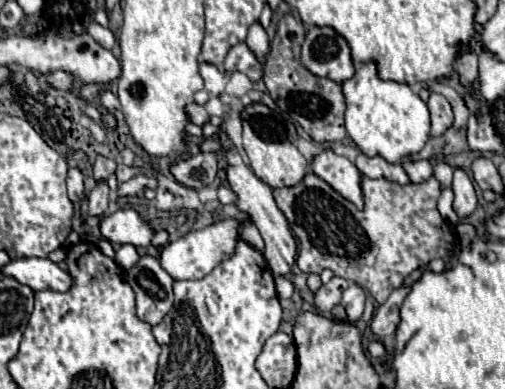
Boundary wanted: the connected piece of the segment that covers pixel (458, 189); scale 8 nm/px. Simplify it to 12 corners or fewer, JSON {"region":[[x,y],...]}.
{"region":[[454,168],[454,212],[470,216],[478,204],[468,174]]}

